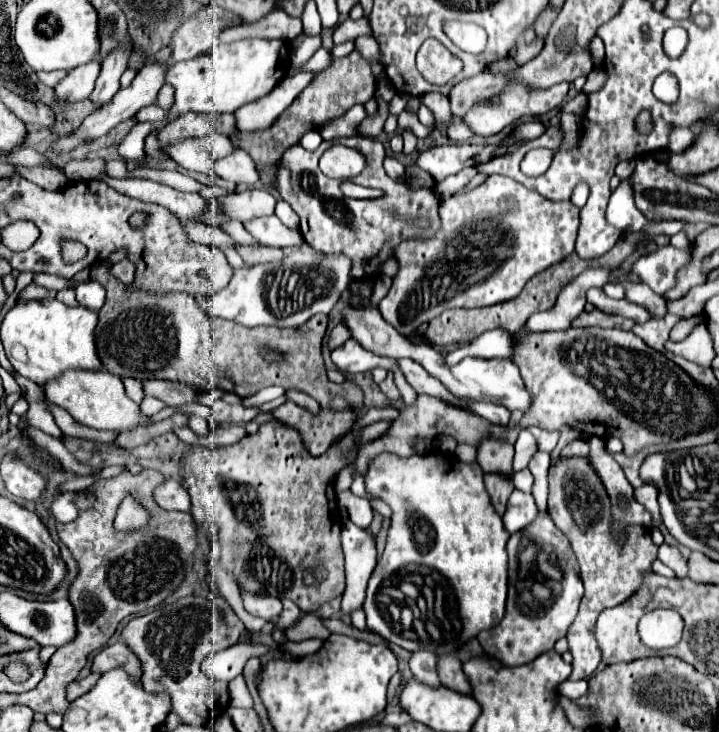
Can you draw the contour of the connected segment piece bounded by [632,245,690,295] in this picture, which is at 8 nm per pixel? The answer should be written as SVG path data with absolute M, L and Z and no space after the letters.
M666 245L652 253L642 255L636 261L632 273L636 273L642 279L642 283L646 283L654 293L662 295L664 291L676 285L676 273L680 267L688 263L688 259L690 259L688 251Z

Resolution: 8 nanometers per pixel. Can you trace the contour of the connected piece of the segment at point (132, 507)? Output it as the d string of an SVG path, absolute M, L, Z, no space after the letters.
M132 497L124 499L120 511L116 513L116 529L136 529L148 523L148 513Z

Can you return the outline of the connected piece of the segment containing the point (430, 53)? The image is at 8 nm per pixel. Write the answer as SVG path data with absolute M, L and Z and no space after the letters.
M428 39L416 57L418 71L426 81L434 85L448 83L456 73L462 71L462 61L454 57L444 45L436 43L436 39Z

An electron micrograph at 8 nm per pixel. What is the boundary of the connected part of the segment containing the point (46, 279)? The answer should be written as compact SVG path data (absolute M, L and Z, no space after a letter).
M38 273L34 283L38 283L40 287L46 287L46 289L54 289L54 291L76 287L76 283L72 279L64 279L64 277L58 277L58 275L46 275L46 273Z

